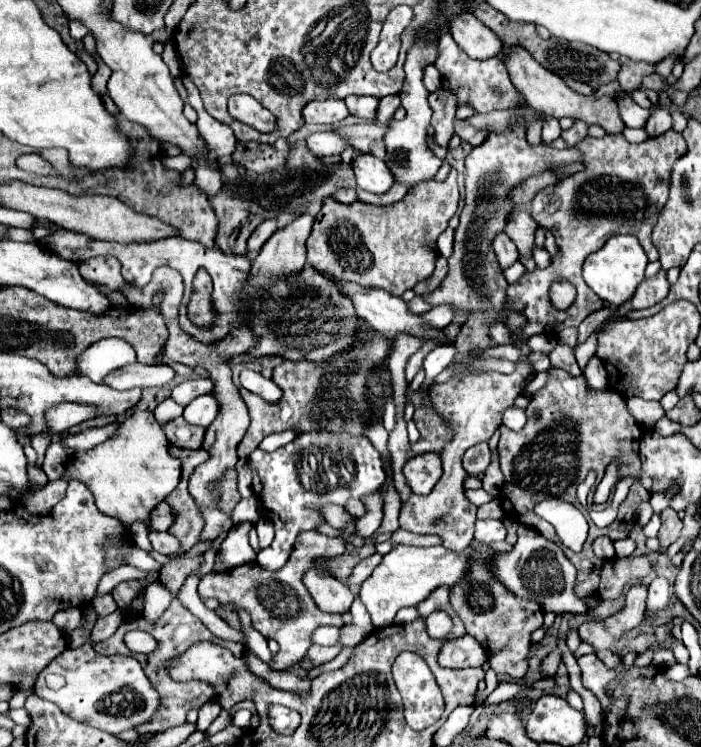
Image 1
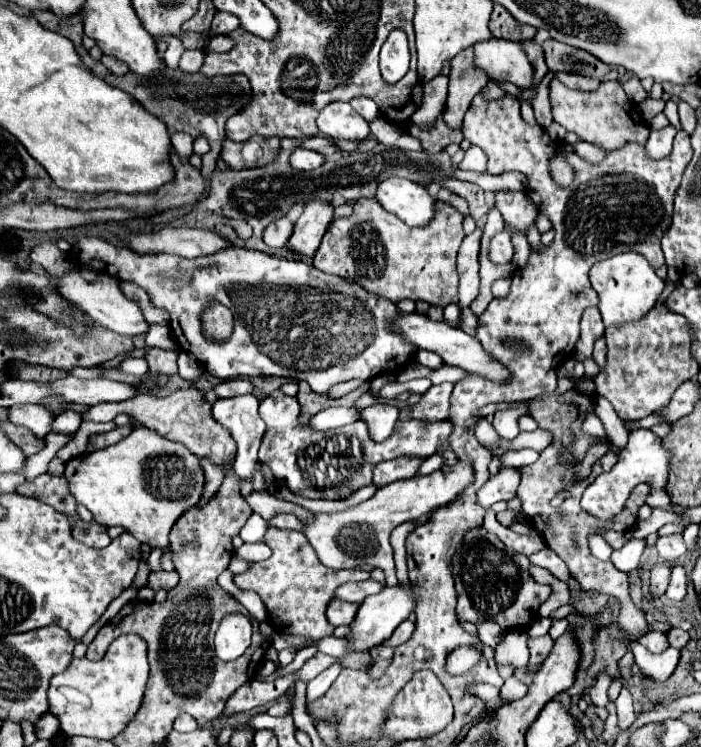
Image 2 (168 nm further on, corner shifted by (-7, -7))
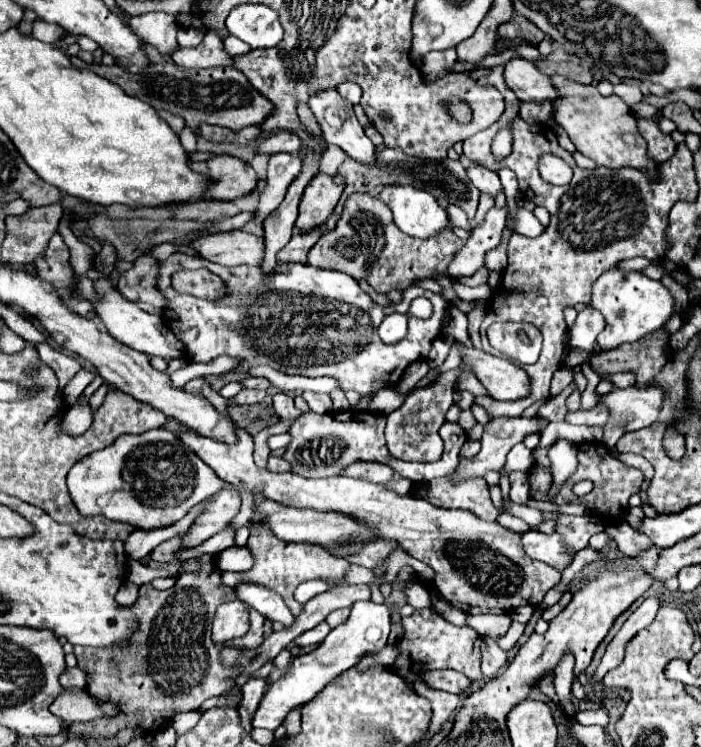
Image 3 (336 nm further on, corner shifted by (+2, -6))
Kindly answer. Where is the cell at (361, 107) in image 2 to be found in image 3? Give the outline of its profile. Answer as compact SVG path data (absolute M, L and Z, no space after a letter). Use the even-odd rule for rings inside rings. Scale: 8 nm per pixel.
M342 82L342 84L338 84L338 92L340 92L342 98L346 98L350 104L358 104L358 102L360 102L360 96L362 96L360 86L354 84L354 82Z

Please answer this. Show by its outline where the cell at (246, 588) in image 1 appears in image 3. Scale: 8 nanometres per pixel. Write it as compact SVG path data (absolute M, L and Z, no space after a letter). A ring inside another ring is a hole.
M254 528L250 532L248 548L254 556L254 566L246 572L222 572L222 582L230 588L236 588L240 582L252 582L252 584L272 588L284 598L284 602L288 604L288 608L292 610L294 616L298 616L302 612L302 604L298 604L294 600L294 590L298 584L302 584L306 580L314 580L314 578L322 578L322 580L328 580L334 584L344 578L344 572L348 568L348 562L344 558L330 556L330 552L326 552L324 548L318 548L316 544L298 544L298 542L290 544L290 542L278 540L266 528Z

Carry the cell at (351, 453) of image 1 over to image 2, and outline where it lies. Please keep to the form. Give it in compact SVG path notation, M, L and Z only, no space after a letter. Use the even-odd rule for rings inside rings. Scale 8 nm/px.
M273 391L271 395L267 395L261 403L259 403L259 415L261 419L267 423L267 431L265 431L265 439L259 447L259 463L265 463L273 475L277 477L277 481L287 487L291 493L305 497L305 499L341 499L341 497L349 497L353 491L357 491L359 487L371 485L371 477L373 477L373 469L377 463L387 461L387 459L395 459L401 453L421 453L421 457L431 457L437 451L437 445L443 443L445 449L445 457L447 463L455 461L449 445L447 445L447 435L451 431L451 425L447 421L439 421L435 425L423 425L423 421L397 421L393 435L383 441L383 443L373 443L369 433L367 433L367 425L363 421L353 421L349 425L325 431L325 433L317 433L311 431L307 427L307 423L299 423L299 403L295 397L287 397L281 391Z

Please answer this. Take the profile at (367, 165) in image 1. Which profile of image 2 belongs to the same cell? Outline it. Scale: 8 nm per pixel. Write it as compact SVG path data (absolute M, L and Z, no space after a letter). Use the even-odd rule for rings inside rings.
M389 177L377 187L375 199L381 203L383 209L403 219L409 227L421 227L427 225L433 217L433 203L435 199L427 193L425 187L401 179L401 177Z

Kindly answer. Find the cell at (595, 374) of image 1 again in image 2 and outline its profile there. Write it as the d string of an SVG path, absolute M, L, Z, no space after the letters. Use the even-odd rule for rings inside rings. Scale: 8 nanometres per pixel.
M601 337L601 339L595 341L595 349L593 349L593 359L595 359L595 363L599 365L599 369L603 369L603 365L607 363L605 353L607 353L607 347L605 347L605 339Z

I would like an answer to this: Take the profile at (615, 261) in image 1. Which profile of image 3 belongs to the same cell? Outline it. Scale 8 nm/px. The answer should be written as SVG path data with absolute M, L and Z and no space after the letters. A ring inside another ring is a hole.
M612 268L600 276L592 288L592 306L602 312L606 328L598 336L598 344L604 350L614 350L622 344L634 344L648 336L650 332L660 330L674 314L674 300L670 290L662 282L652 282L640 272L620 272Z

